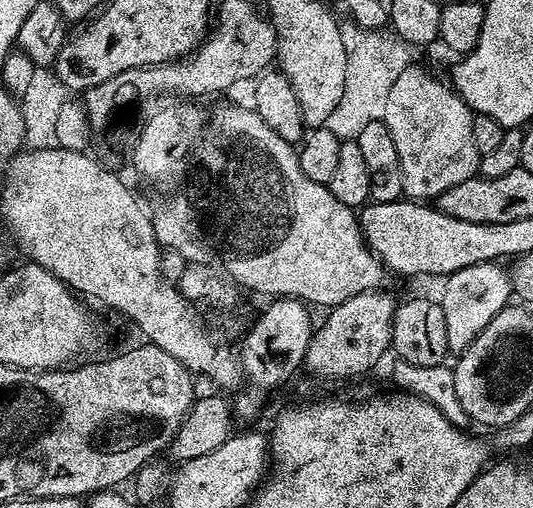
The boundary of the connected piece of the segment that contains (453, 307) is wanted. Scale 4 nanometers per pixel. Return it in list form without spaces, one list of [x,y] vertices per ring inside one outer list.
[[[499,262],[470,265],[466,269],[458,269],[443,280],[444,292],[438,295],[438,302],[446,317],[446,341],[449,352],[465,351],[470,341],[474,341],[474,337],[478,337],[478,333],[482,333],[482,329],[486,329],[486,325],[494,321],[496,314],[509,306],[513,298],[512,282],[508,271],[500,266]]]

